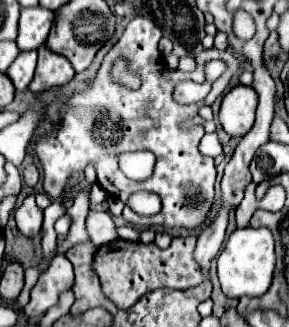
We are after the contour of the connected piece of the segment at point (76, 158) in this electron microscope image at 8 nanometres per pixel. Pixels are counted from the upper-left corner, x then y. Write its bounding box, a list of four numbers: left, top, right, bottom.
[35,17,241,229]

